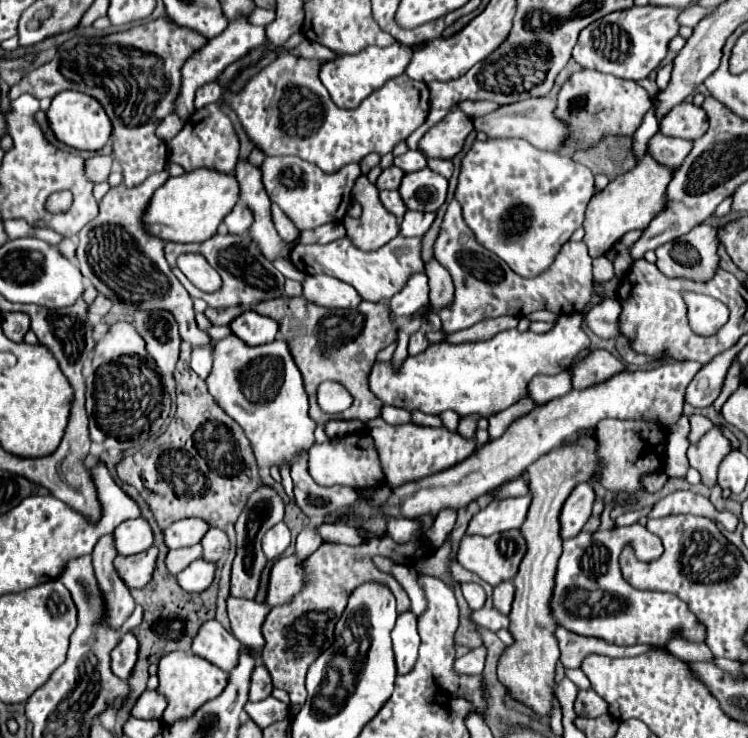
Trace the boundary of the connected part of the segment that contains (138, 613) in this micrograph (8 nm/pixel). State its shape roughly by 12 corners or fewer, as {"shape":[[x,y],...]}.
{"shape":[[135,607],[133,615],[123,623],[123,633],[133,631],[143,621],[143,607]]}

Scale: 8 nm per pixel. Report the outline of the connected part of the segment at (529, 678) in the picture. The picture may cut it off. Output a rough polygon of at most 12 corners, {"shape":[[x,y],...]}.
{"shape":[[595,429],[529,465],[527,555],[497,677],[539,717],[559,647],[561,507],[597,473]]}

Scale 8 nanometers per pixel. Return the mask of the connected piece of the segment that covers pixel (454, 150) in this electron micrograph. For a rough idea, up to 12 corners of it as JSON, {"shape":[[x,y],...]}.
{"shape":[[453,109],[423,135],[427,157],[453,159],[473,121]]}

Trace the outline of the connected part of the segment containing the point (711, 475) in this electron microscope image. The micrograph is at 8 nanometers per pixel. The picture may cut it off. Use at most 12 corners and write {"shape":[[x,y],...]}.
{"shape":[[713,427],[689,447],[691,467],[707,487],[717,483],[717,467],[729,439]]}

